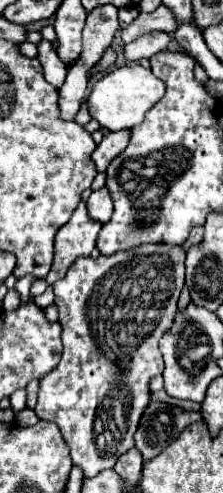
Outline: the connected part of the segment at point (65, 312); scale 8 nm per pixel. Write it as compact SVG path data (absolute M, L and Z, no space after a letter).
M141 245L109 257L79 257L69 267L67 275L53 285L59 323L63 327L63 357L55 369L39 379L39 401L35 413L39 419L59 425L63 439L71 449L71 459L83 469L85 477L111 469L125 451L135 447L133 435L149 403L149 381L163 373L159 339L167 329L171 329L177 313L179 293L185 283L183 263L183 247Z

